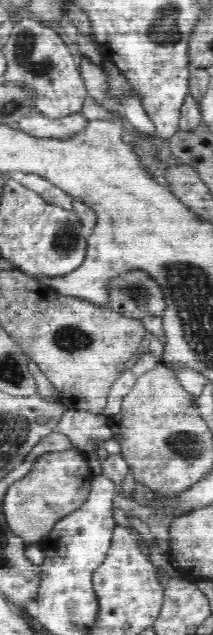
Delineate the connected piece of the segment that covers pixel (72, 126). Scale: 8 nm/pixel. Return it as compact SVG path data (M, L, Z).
M35 111L21 118L16 127L31 136L68 137L81 129L85 129L87 124L89 124L89 121L80 112L61 118L49 118Z

